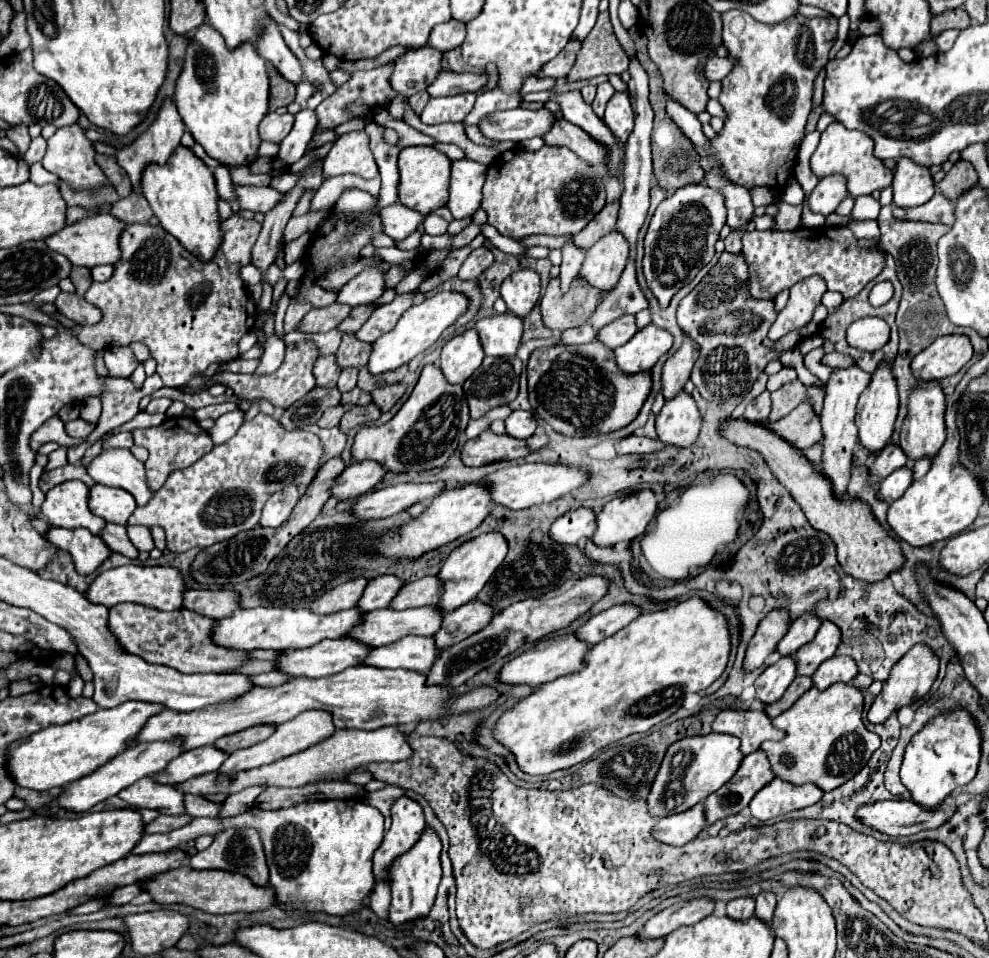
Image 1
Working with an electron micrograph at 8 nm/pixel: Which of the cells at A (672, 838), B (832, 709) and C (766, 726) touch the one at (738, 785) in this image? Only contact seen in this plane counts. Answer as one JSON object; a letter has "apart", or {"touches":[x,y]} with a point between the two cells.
{"A":{"touches":[703,814]},"B":{"touches":[768,760]},"C":{"touches":[751,752]}}

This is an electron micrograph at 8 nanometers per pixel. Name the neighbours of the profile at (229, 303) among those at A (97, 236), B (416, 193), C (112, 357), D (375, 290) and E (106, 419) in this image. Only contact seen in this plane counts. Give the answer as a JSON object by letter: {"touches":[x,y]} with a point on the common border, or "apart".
{"A":{"touches":[119,245]},"B":"apart","C":{"touches":[114,347]},"D":"apart","E":{"touches":[160,377]}}

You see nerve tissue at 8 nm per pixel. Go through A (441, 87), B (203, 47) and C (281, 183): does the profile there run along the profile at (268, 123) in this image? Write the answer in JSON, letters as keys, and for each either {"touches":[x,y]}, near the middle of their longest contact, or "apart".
{"A":"apart","B":{"touches":[259,124]},"C":"apart"}

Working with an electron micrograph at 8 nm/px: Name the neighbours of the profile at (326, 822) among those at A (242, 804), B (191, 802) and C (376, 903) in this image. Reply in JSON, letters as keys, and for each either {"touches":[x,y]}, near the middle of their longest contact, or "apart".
{"A":{"touches":[239,814]},"B":{"touches":[205,816]},"C":{"touches":[373,887]}}

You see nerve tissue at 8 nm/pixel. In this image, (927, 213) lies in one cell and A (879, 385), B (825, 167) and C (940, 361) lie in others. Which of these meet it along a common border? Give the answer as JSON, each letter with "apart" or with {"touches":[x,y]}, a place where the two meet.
{"A":"apart","B":"apart","C":"apart"}

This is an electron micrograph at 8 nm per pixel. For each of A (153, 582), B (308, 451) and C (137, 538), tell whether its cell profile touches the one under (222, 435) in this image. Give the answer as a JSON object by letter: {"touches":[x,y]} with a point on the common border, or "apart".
{"A":"apart","B":{"touches":[232,437]},"C":"apart"}

